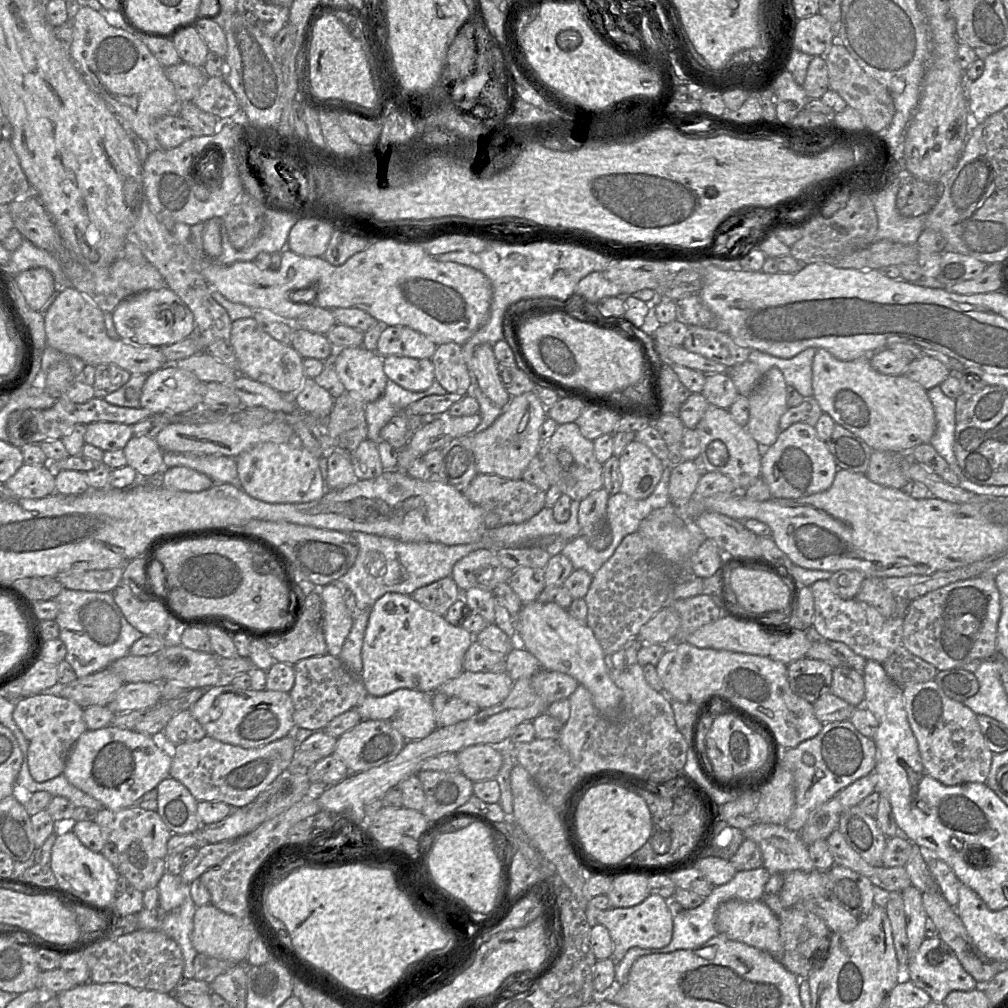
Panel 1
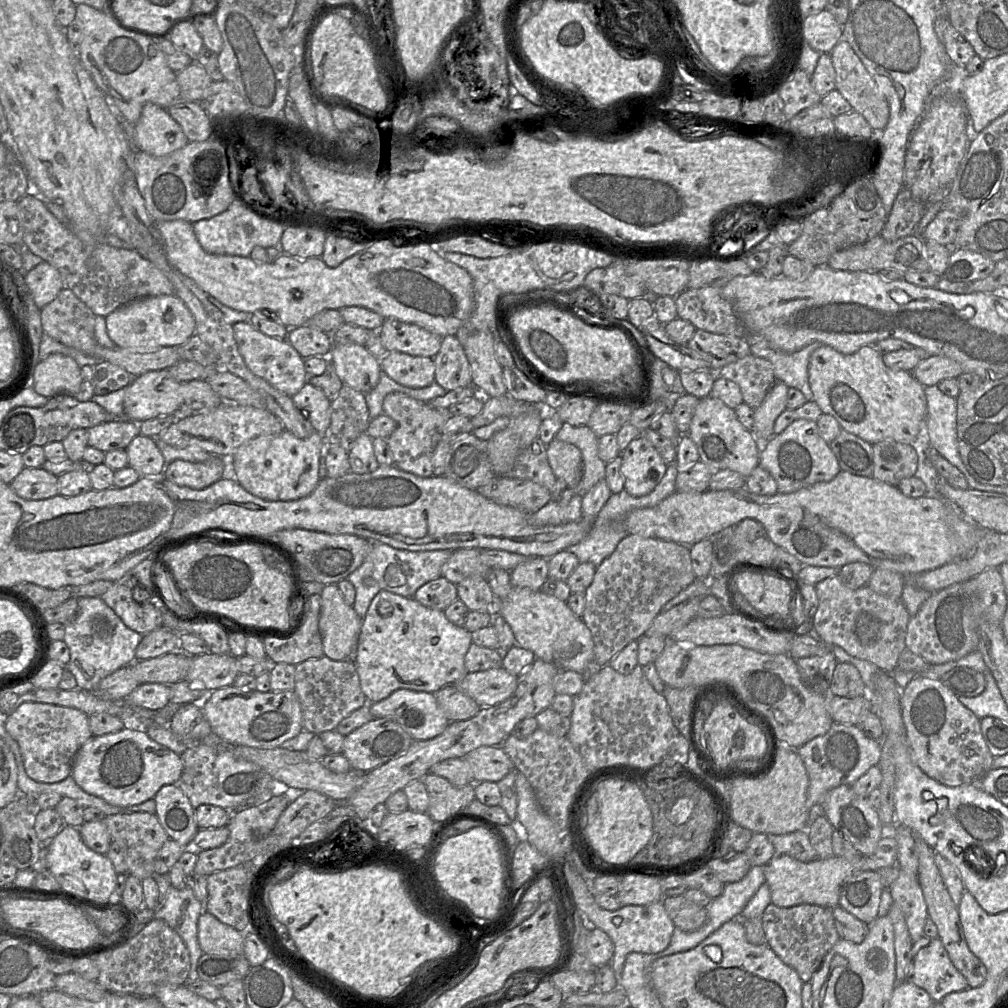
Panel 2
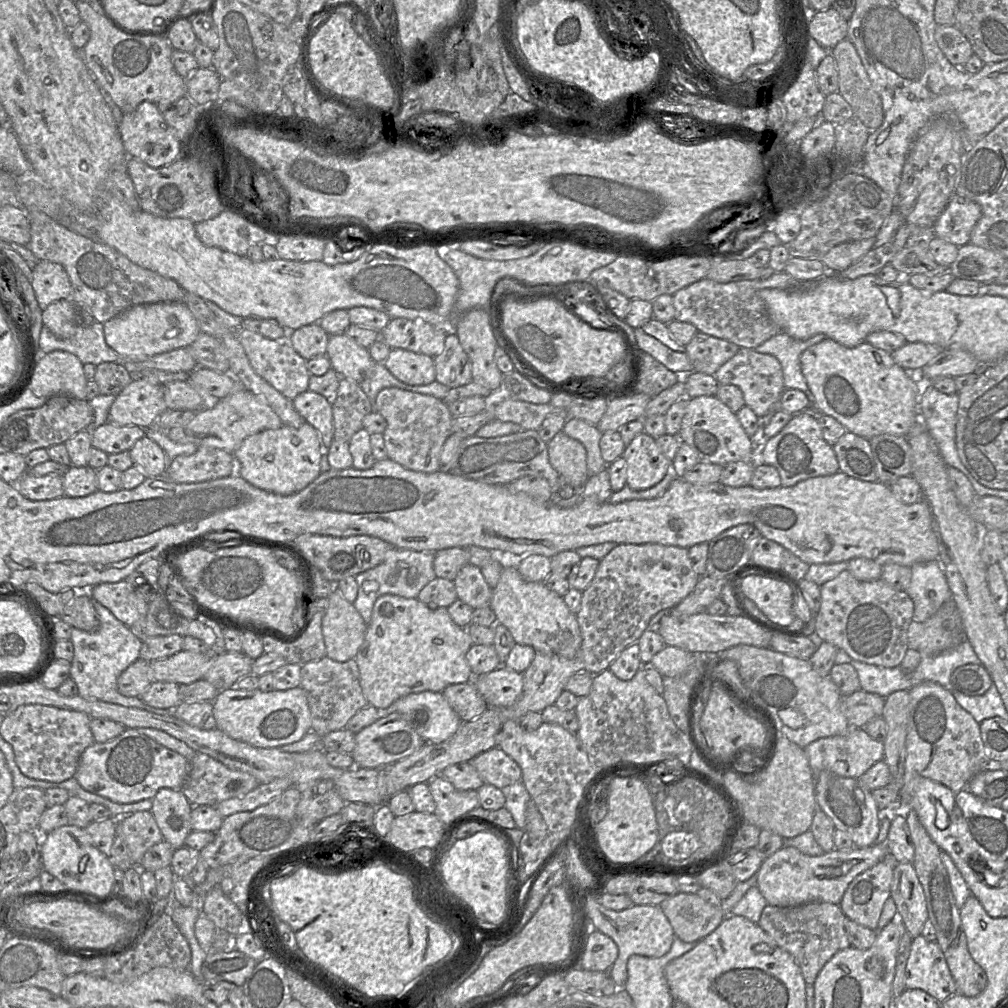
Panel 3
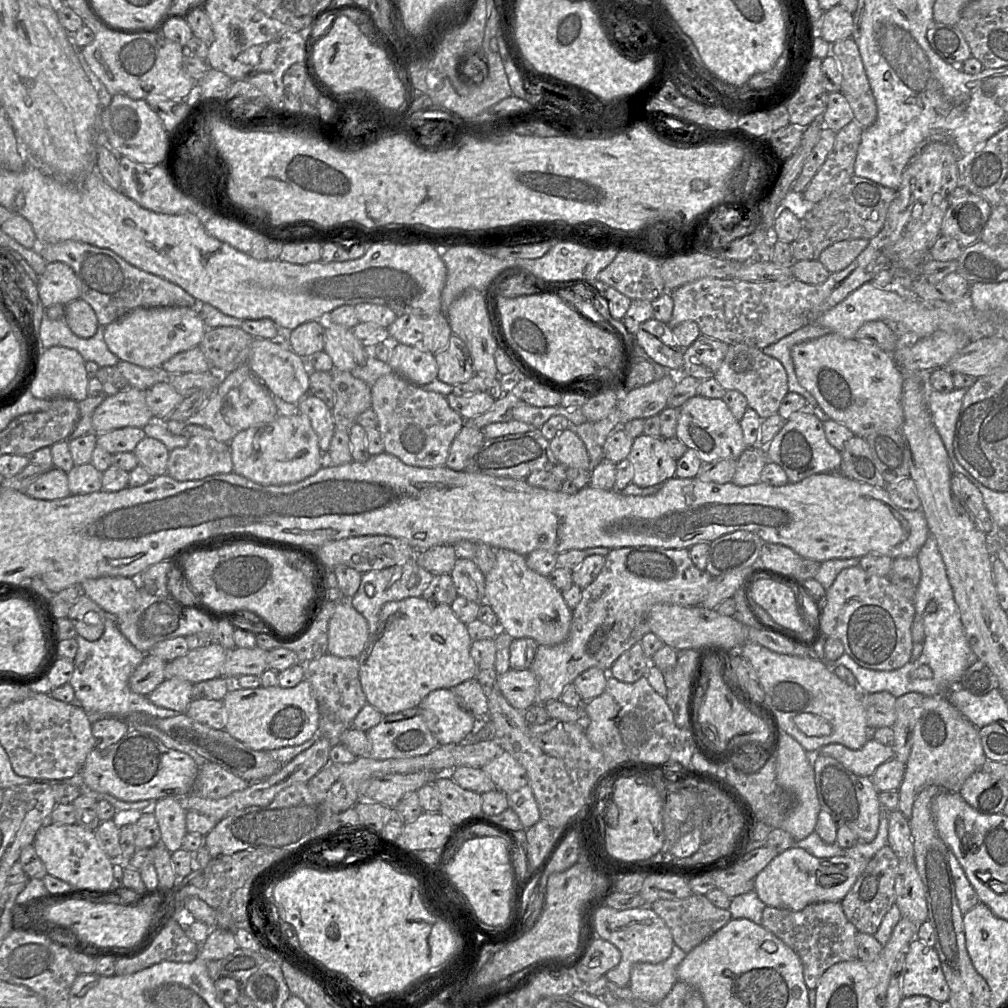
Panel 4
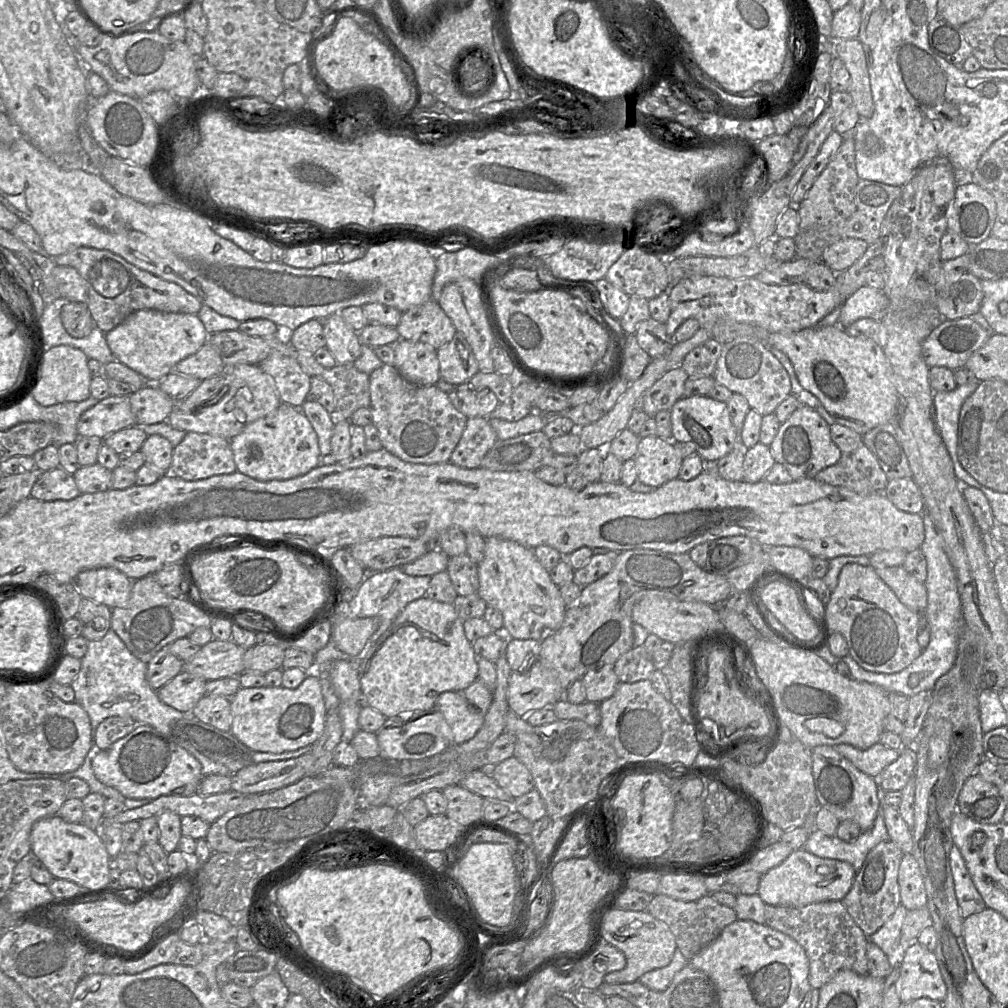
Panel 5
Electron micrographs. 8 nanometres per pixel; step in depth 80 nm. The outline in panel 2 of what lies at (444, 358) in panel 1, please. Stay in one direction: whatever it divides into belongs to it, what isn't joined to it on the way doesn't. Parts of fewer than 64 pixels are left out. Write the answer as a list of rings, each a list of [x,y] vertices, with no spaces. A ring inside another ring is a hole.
[[[456,335],[442,337],[439,352],[433,357],[435,381],[447,392],[472,385],[471,371],[464,349]]]

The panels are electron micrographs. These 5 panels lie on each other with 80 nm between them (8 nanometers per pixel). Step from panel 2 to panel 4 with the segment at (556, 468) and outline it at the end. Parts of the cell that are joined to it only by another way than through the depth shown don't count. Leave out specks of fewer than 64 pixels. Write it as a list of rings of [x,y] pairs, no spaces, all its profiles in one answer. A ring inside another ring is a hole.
[[[571,426],[550,440],[549,446],[553,456],[565,466],[590,470],[586,447]]]

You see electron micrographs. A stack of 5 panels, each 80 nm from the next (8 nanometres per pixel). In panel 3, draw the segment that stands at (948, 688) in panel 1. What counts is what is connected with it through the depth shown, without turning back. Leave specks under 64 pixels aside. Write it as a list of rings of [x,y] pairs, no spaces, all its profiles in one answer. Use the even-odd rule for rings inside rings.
[[[967,664],[953,671],[949,688],[968,696],[978,696],[992,685],[993,680],[982,664]]]

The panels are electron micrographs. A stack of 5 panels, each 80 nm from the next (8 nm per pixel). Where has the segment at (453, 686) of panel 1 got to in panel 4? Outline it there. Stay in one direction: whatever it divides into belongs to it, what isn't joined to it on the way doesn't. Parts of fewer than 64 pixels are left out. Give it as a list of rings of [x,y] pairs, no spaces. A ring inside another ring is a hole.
[[[509,669],[497,676],[501,693],[508,703],[519,711],[526,711],[535,704],[537,680],[531,669]]]

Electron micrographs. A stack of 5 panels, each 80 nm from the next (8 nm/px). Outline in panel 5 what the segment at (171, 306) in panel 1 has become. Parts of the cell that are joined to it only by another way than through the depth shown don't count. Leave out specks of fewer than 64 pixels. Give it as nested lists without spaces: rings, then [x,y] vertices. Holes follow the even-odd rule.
[[[145,309],[127,316],[105,338],[115,360],[139,373],[147,383],[159,383],[181,360],[195,354],[208,341],[209,334],[198,314]]]

